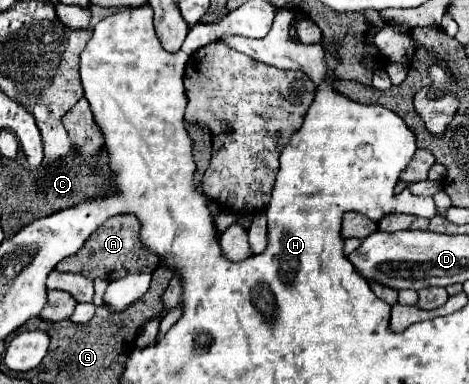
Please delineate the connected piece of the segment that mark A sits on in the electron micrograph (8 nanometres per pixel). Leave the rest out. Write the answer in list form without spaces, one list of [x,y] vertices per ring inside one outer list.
[[[114,215],[106,219],[94,233],[88,237],[88,241],[80,247],[78,253],[70,255],[68,259],[60,261],[56,265],[58,271],[72,271],[72,273],[84,273],[86,277],[100,277],[106,281],[116,281],[120,277],[126,277],[130,273],[154,273],[158,267],[160,257],[152,253],[142,241],[140,241],[140,221],[134,215]]]

